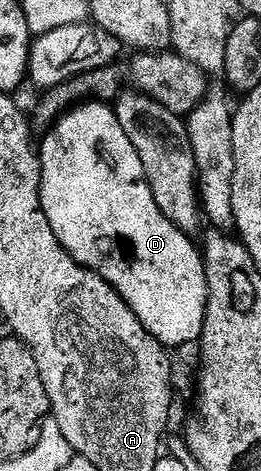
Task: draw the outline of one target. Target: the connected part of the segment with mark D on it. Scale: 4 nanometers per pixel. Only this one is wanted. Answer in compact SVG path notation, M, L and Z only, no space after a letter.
M84 101L73 106L71 110L60 116L58 122L47 132L48 137L44 144L39 144L38 154L40 156L40 200L42 209L50 221L50 229L58 237L58 241L74 257L78 265L86 269L96 271L112 286L120 296L126 301L126 305L142 321L142 325L154 338L166 349L172 347L184 347L187 343L199 344L200 336L204 333L204 318L206 317L206 301L208 300L208 282L206 281L206 269L204 268L204 256L201 248L196 247L189 236L183 235L177 227L171 223L158 209L158 201L154 201L154 193L148 184L146 173L142 169L142 160L138 157L138 149L130 141L126 129L118 121L115 110L104 101Z

